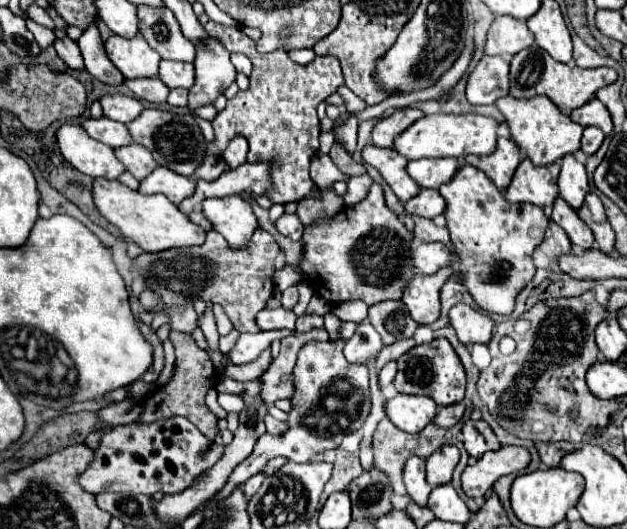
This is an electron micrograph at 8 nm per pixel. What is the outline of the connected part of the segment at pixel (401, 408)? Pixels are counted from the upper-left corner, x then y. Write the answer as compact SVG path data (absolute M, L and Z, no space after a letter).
M396 394L384 404L388 420L404 432L416 434L436 416L436 404L430 396L406 396Z

